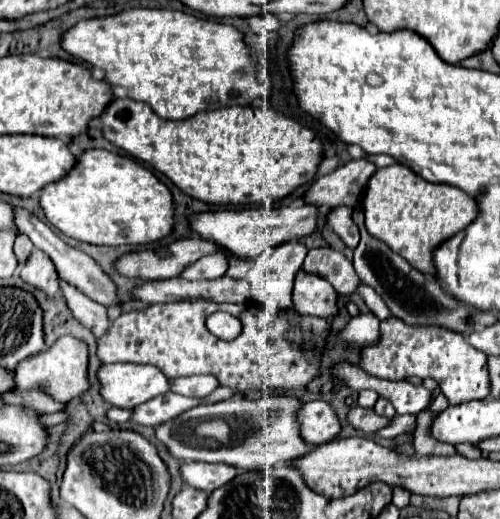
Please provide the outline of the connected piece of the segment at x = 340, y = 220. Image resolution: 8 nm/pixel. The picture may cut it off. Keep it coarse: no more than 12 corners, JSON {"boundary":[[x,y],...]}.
{"boundary":[[350,207],[328,213],[328,225],[354,249],[360,241]]}

